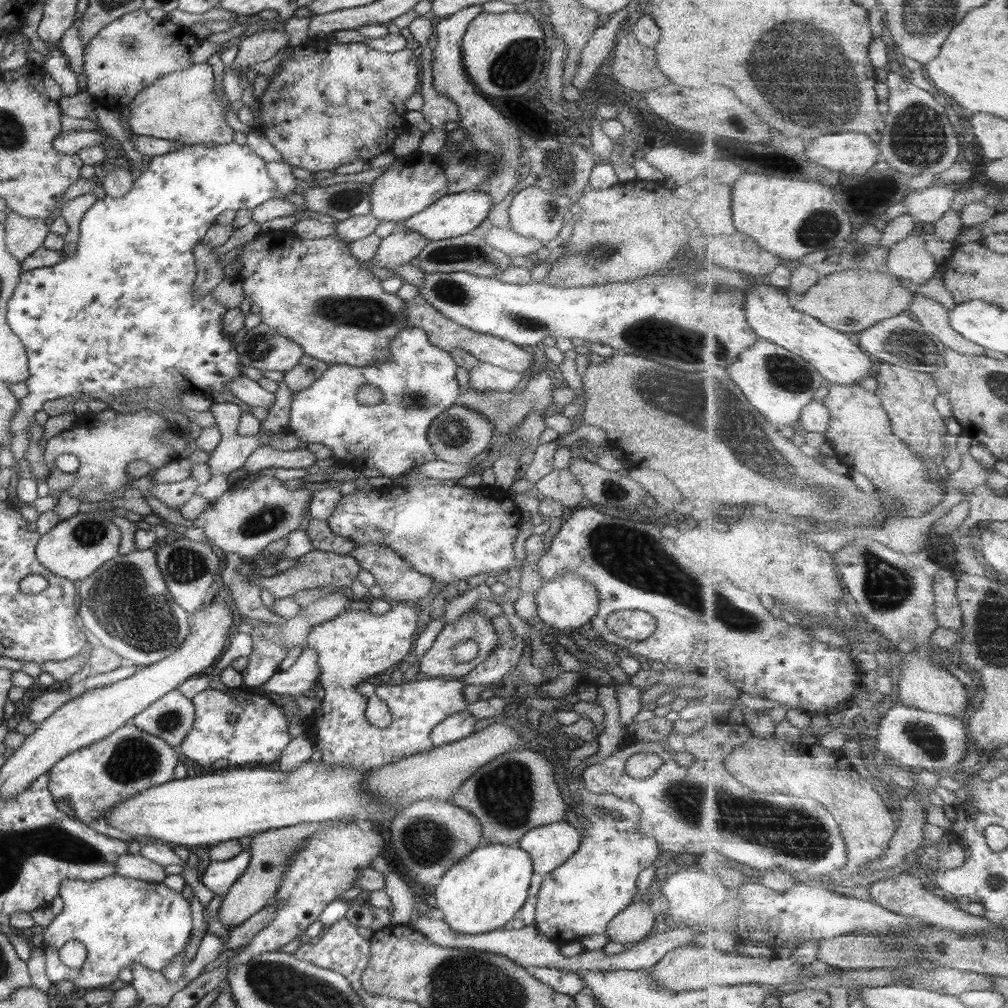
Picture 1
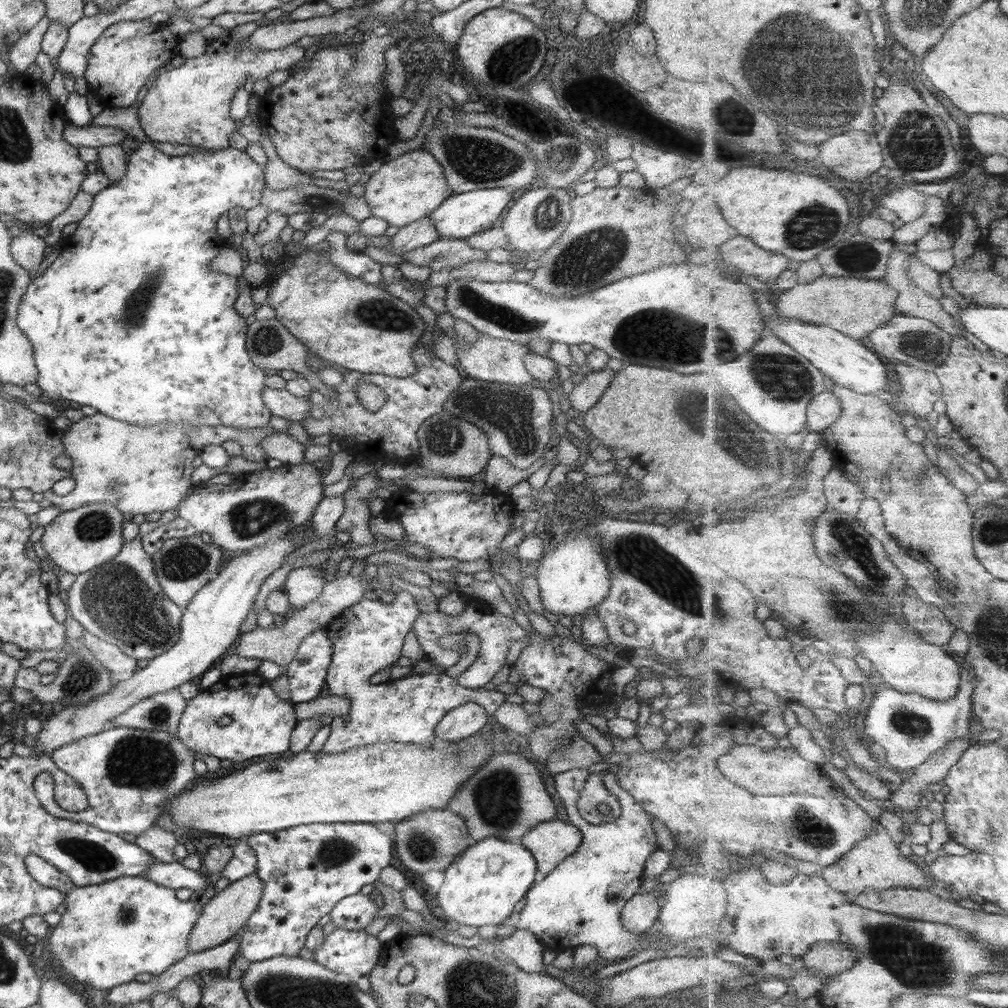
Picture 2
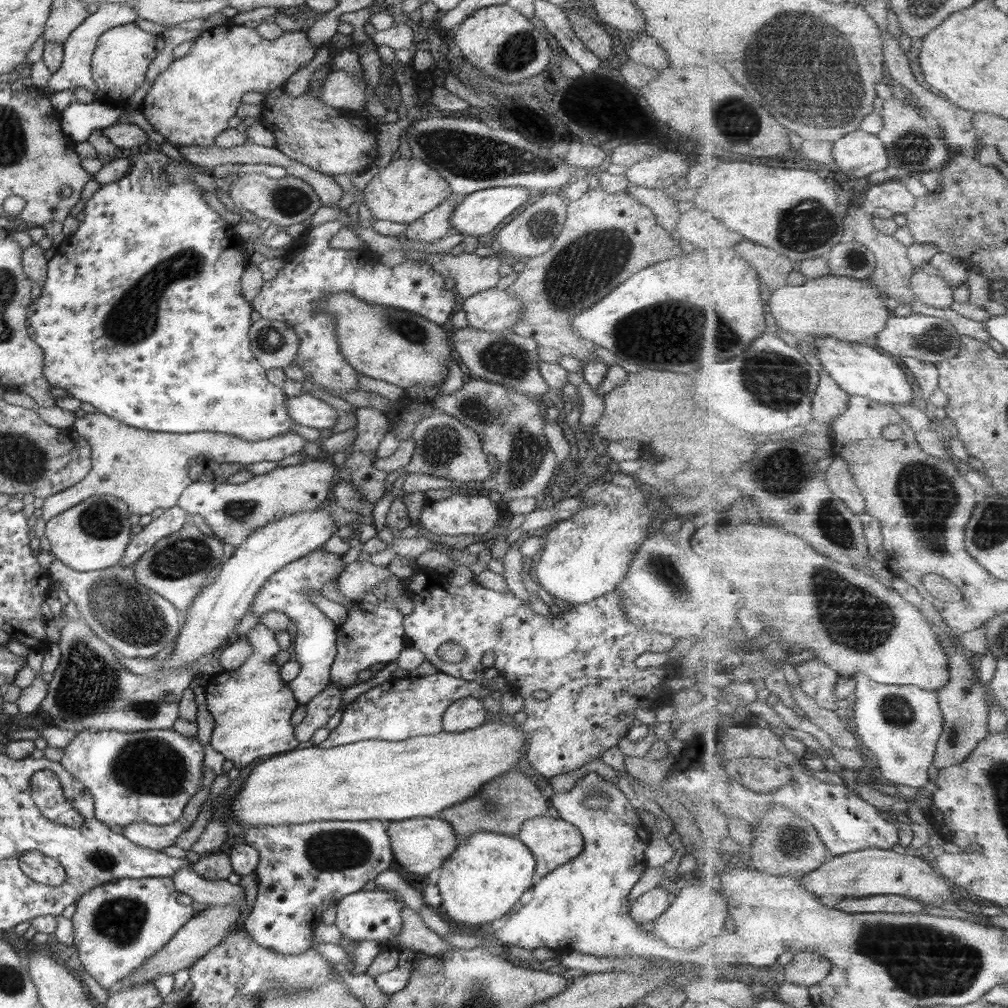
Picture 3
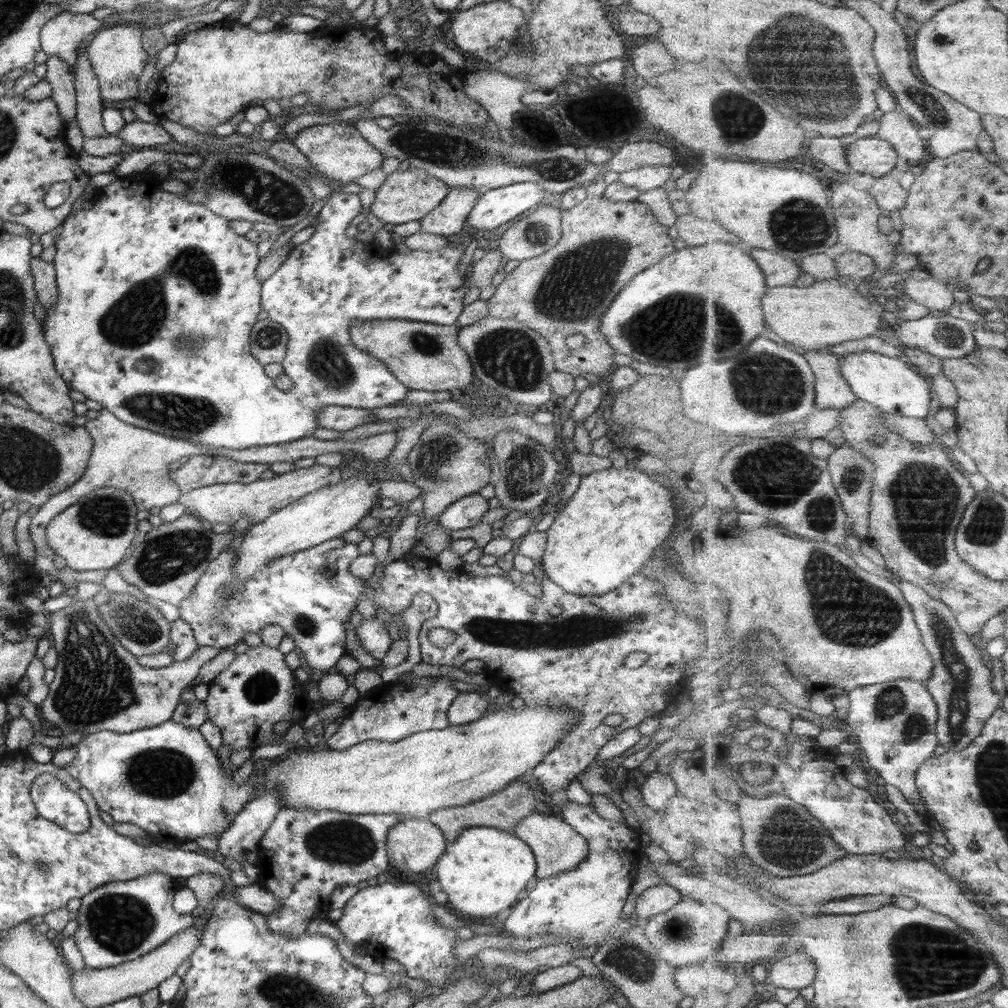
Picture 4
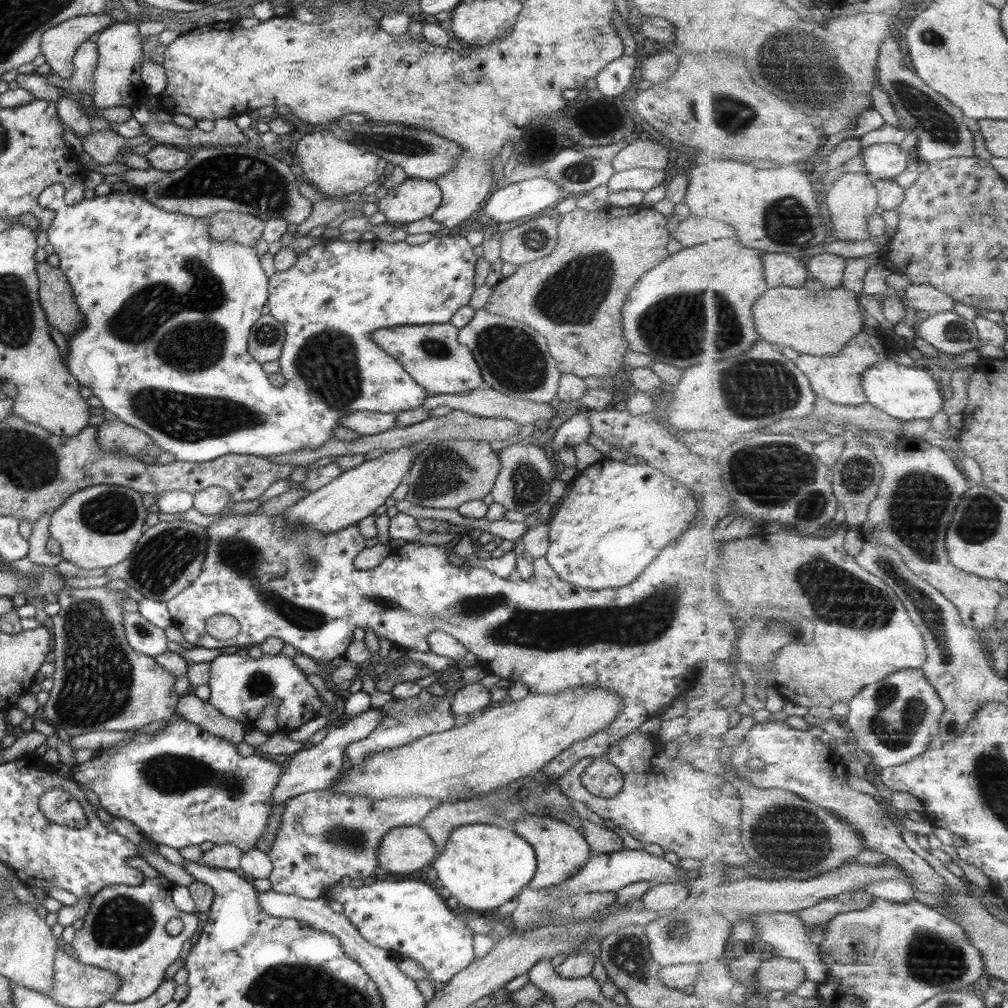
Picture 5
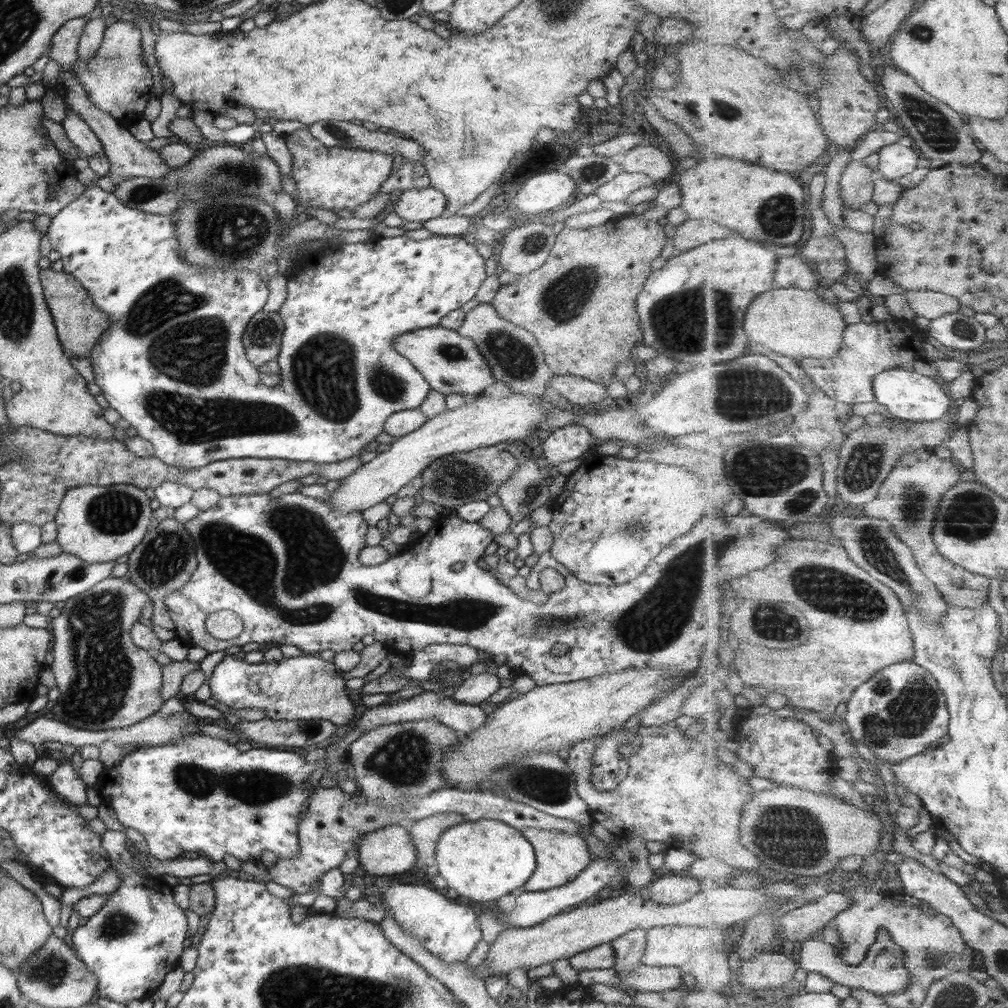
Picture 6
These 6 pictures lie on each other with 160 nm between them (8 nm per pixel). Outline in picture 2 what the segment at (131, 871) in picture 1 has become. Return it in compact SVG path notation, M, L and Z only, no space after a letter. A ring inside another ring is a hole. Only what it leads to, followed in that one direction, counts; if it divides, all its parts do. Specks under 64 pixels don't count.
M153 861L146 866L142 877L171 890L188 888L198 894L205 890L205 879L207 879L201 877L199 871L193 872L176 861L169 863Z

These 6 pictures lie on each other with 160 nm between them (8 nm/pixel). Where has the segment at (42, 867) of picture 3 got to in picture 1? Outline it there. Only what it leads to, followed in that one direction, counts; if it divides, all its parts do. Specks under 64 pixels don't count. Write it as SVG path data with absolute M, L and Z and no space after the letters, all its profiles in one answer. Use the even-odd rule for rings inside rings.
M115 874L92 881L63 879L59 883L58 895L62 898L62 911L42 929L40 944L46 958L45 972L52 983L70 980L75 987L81 986L87 990L110 988L118 984L116 976L119 970L130 968L133 963L160 972L161 968L183 948L191 932L191 911L188 901L161 883L145 882ZM68 940L81 942L86 948L86 957L81 968L67 968L59 960L57 950Z

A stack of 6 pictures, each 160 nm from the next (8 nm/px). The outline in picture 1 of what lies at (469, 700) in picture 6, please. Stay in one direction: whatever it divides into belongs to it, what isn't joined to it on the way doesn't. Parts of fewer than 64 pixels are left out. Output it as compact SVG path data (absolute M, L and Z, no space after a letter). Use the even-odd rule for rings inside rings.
M463 711L446 716L431 729L430 741L432 746L438 747L445 743L454 743L469 736L473 733L472 726L475 721L468 712Z

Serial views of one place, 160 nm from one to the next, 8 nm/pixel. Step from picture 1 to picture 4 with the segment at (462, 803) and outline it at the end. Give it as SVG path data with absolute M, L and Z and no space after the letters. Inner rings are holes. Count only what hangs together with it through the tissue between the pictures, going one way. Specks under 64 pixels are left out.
M513 779L497 792L491 793L489 796L483 797L481 800L451 808L443 808L432 812L426 816L426 819L435 824L435 827L443 833L447 843L451 843L464 830L472 827L490 827L505 833L514 831L518 822L528 814L535 813L535 798L527 785L518 779Z

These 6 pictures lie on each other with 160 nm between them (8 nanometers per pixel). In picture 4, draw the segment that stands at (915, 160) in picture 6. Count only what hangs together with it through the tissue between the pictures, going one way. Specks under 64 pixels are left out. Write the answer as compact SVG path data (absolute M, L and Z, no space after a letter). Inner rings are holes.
M878 137L861 138L850 144L846 153L854 175L867 173L875 178L889 174L899 160L895 147Z

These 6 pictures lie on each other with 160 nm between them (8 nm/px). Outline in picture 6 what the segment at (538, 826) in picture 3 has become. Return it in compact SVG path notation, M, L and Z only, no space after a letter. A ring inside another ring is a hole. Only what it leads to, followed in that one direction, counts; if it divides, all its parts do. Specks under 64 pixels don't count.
M525 828L520 832L533 847L536 860L532 875L523 884L526 891L542 891L567 884L589 864L589 852L587 845L585 845L585 839L581 835L551 832L539 830L539 828Z

